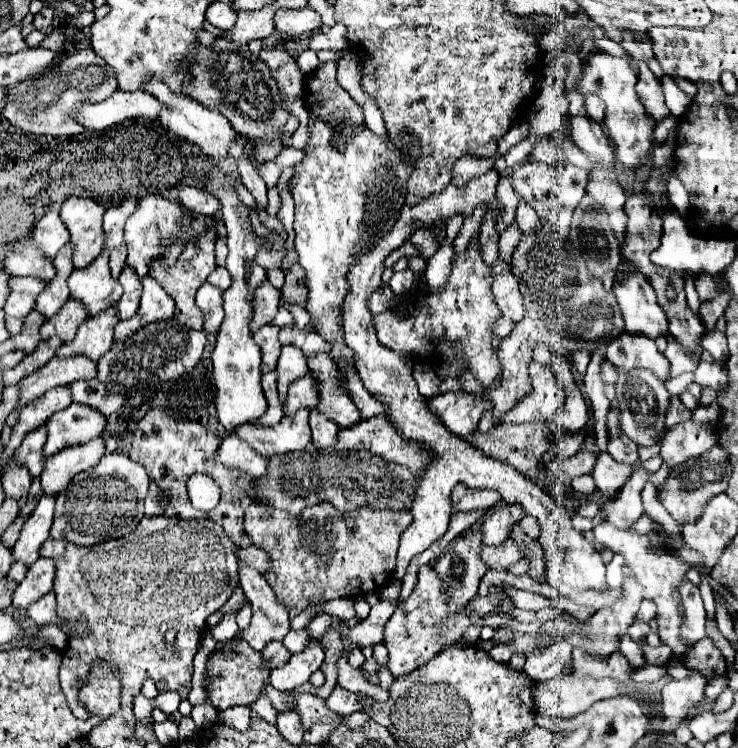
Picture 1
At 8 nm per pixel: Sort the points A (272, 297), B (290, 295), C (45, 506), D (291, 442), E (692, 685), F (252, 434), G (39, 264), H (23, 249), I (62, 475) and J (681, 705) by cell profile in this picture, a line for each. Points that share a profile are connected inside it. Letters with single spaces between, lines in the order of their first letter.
A
B
C
D F
E J
G H
I

